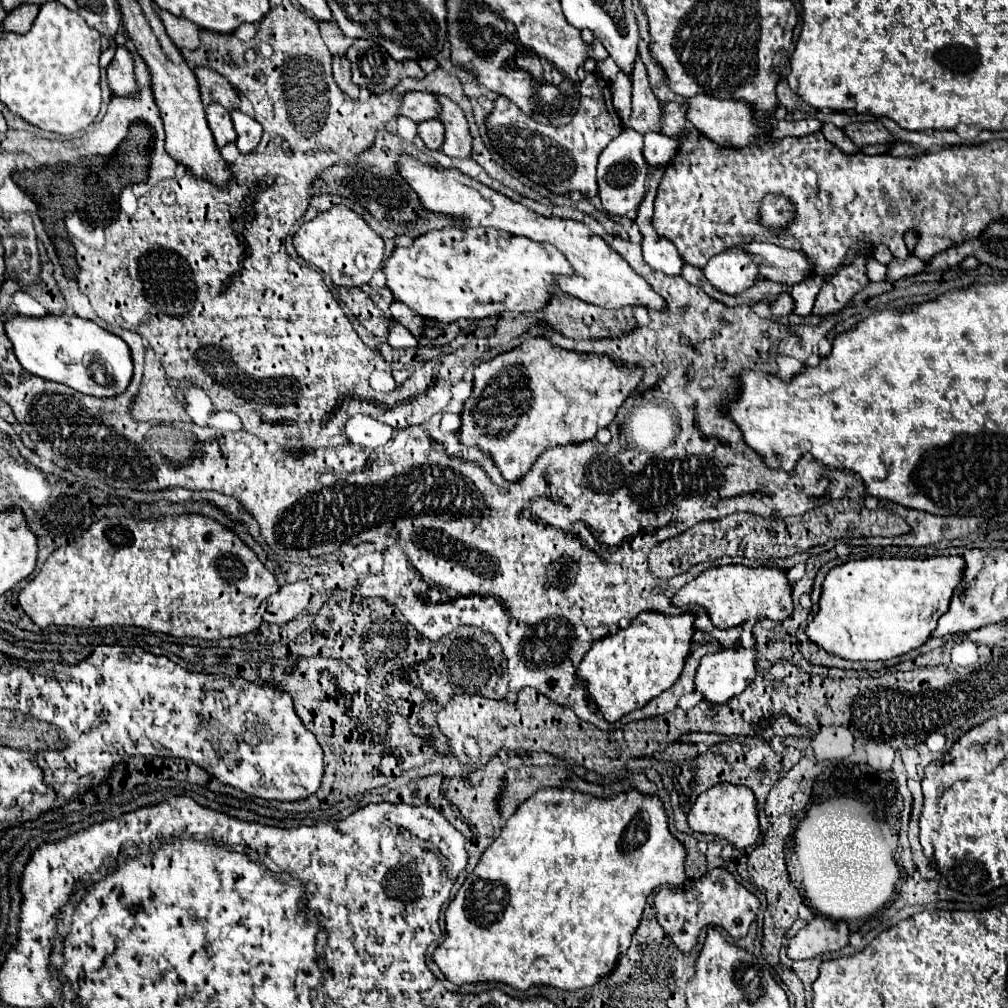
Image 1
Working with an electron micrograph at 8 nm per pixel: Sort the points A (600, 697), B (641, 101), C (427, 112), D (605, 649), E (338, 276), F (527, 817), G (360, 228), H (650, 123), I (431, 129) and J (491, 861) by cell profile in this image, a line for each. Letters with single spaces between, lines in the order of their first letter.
A D
B H
C
E G
F J
I

